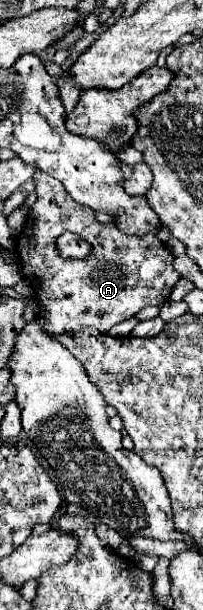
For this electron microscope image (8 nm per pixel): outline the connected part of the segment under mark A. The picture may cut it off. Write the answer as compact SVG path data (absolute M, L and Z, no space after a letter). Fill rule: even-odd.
M35 172L35 192L37 202L31 206L31 212L25 220L21 234L17 236L17 254L23 278L33 288L33 296L39 304L39 322L47 334L63 334L75 328L91 326L99 332L107 332L111 326L135 316L145 306L161 306L169 300L171 288L181 278L173 268L173 256L169 248L157 236L125 236L117 230L115 224L101 224L95 220L95 212L91 208L83 208L83 204L75 204L67 192L63 192L63 184L45 172ZM75 232L81 240L91 244L91 256L83 260L67 260L57 252L55 240L65 234Z

